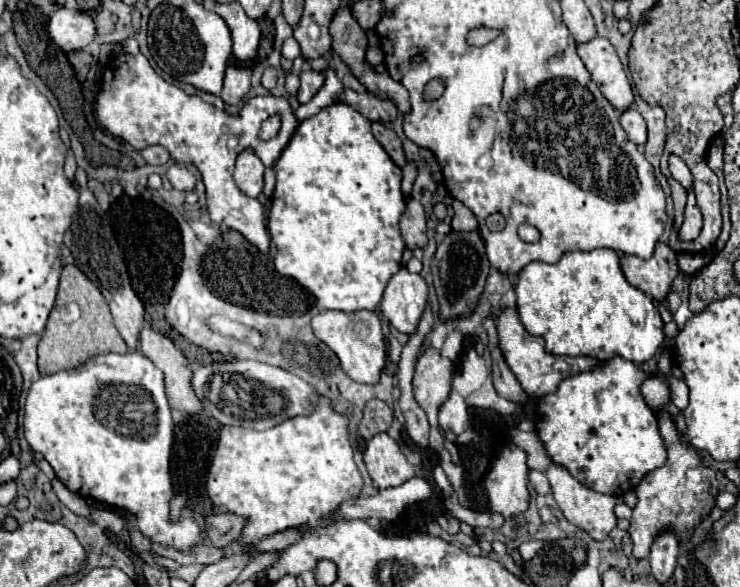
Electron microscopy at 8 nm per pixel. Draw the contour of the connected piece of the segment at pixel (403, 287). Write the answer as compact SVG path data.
M402 267L386 285L380 301L382 315L404 335L416 333L416 325L428 303L428 287L420 275Z

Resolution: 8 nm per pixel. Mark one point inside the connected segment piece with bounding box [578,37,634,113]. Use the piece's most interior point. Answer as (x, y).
(599, 56)

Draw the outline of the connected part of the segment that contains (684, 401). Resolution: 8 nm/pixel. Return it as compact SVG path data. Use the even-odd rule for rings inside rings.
M670 377L668 383L670 383L672 397L674 397L674 405L678 407L678 411L684 411L686 405L688 405L688 387L686 387L686 383L676 379L676 377Z

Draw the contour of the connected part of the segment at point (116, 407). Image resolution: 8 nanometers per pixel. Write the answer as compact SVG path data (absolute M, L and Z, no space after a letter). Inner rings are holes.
M104 353L88 359L72 371L40 377L32 383L26 399L23 428L30 447L44 455L58 479L74 493L124 509L140 519L140 531L154 543L190 551L200 543L200 527L186 517L184 523L170 523L170 449L175 424L164 391L164 375L142 353Z

